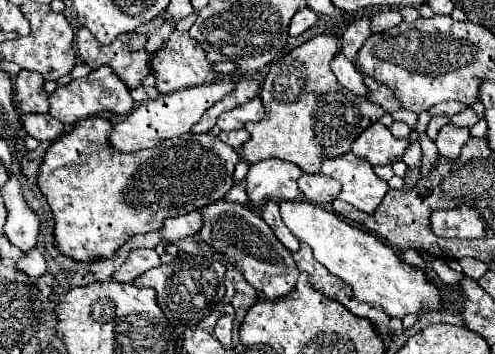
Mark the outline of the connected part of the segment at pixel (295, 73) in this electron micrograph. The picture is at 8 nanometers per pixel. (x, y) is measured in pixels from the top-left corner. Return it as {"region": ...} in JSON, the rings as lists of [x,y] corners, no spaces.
{"region":[[[317,34],[271,66],[261,88],[261,102],[267,116],[259,122],[245,124],[251,140],[243,144],[241,154],[249,164],[255,164],[263,158],[281,158],[299,164],[303,172],[317,174],[325,156],[333,158],[349,152],[353,140],[385,114],[377,104],[357,98],[337,82],[331,62],[339,54],[339,46],[339,36]]]}

